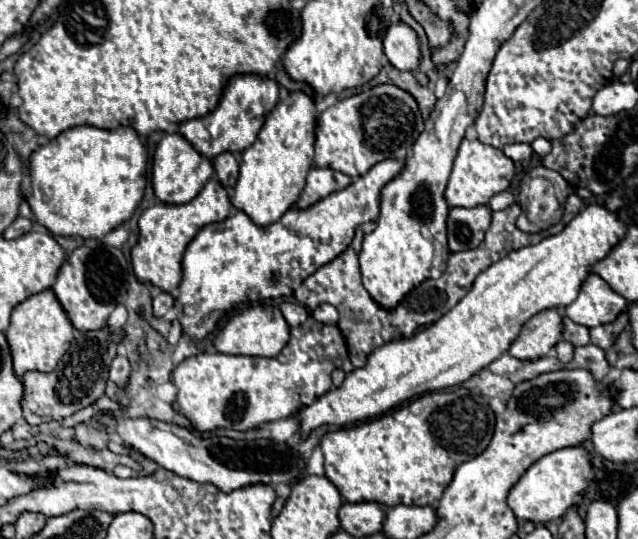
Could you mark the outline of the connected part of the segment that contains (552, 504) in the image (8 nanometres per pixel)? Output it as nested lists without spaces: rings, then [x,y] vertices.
[[[578,446],[562,448],[536,460],[522,474],[522,478],[510,488],[506,502],[518,520],[532,520],[532,522],[558,520],[570,506],[580,502],[592,476],[594,476],[592,462],[584,448]]]

